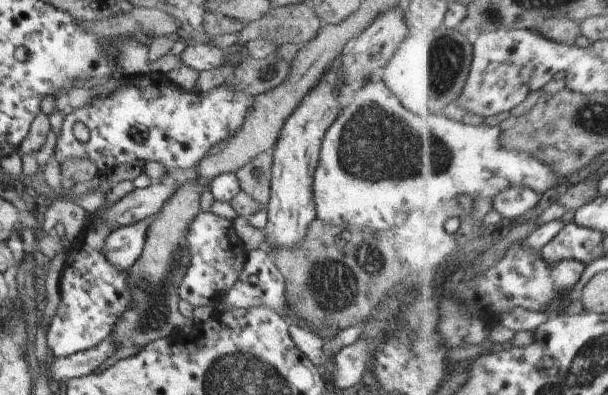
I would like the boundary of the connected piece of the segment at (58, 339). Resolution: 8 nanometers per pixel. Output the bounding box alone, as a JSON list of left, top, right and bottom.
[47,197,135,358]

